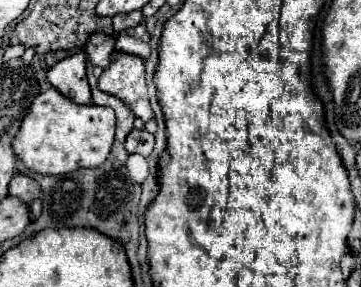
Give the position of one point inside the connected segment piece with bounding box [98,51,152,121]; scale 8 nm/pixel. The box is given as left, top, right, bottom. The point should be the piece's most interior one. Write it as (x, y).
(125, 78)

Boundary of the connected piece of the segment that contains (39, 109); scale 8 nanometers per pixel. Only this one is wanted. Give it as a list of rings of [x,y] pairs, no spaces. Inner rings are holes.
[[[56,89],[40,93],[26,119],[12,139],[12,149],[16,157],[26,165],[26,169],[40,175],[66,175],[82,167],[98,167],[106,161],[112,141],[114,141],[116,119],[110,107],[98,105],[76,105],[68,97],[60,95]]]

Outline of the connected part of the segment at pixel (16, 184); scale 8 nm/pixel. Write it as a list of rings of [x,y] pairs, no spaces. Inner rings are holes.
[[[14,175],[8,185],[8,195],[18,197],[20,201],[30,205],[34,199],[40,197],[40,185],[26,175]]]

